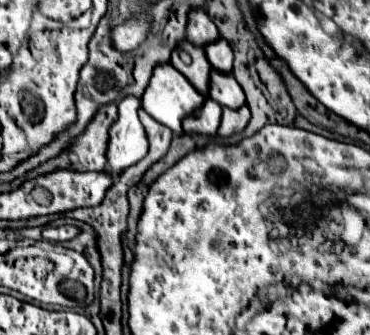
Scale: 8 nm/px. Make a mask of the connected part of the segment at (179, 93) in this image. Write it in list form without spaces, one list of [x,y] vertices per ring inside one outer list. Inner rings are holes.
[[[171,67],[155,69],[145,89],[145,97],[141,97],[141,107],[175,135],[183,135],[183,119],[193,115],[203,103],[205,97],[201,97],[201,93]]]

